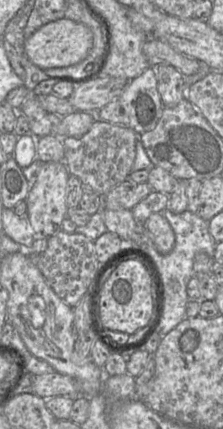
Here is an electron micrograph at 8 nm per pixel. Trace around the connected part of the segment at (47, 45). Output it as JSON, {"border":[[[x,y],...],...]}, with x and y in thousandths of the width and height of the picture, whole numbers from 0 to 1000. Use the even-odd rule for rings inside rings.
{"border":[[[278,42],[193,58],[112,91],[108,124],[135,145],[188,163],[305,156],[377,140],[413,103],[413,75],[390,61]]]}

